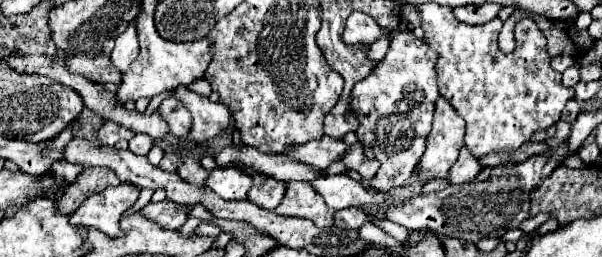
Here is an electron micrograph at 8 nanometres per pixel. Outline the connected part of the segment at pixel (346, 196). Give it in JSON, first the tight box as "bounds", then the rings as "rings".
{"bounds":[308,175,388,211],"rings":[[[324,175],[324,177],[316,177],[308,183],[316,191],[320,191],[320,195],[328,203],[328,207],[332,207],[334,211],[354,207],[354,205],[368,207],[374,203],[384,203],[388,197],[382,193],[370,193],[358,181],[354,181],[346,175]]]}

